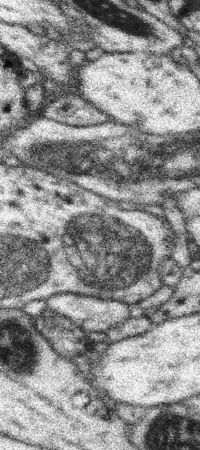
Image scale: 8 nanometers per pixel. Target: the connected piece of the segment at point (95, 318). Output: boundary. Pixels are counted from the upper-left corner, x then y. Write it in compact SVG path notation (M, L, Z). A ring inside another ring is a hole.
M60 292L47 298L47 309L58 312L84 331L106 332L125 322L130 306L117 300L104 300L70 292Z

